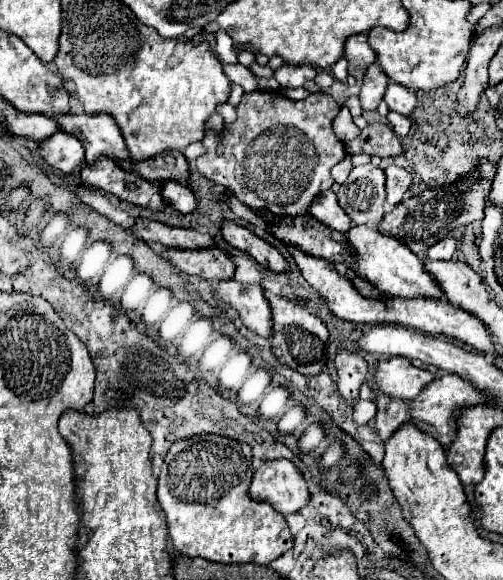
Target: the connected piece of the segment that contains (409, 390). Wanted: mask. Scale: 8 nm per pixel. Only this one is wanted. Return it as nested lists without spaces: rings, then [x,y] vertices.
[[[407,358],[379,360],[375,366],[375,384],[379,390],[401,400],[413,400],[433,378],[431,372],[415,368]]]

